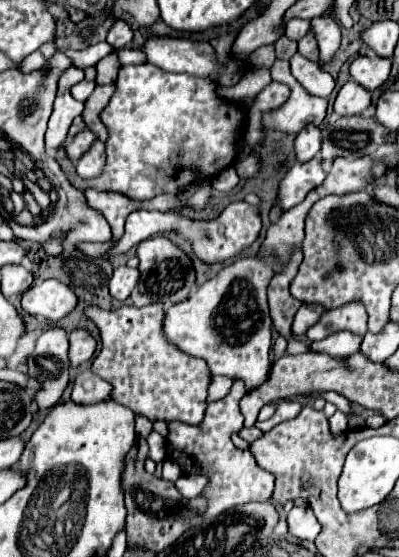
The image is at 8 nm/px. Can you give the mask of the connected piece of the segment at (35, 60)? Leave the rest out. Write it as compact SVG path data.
M37 50L37 52L33 52L33 54L29 54L21 64L19 64L19 70L21 72L33 72L33 70L39 70L41 66L45 66L45 58L43 58L43 54Z

